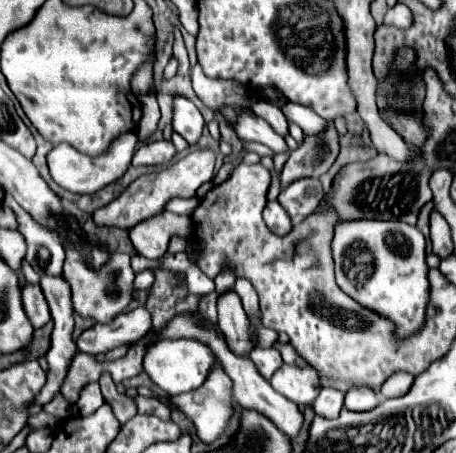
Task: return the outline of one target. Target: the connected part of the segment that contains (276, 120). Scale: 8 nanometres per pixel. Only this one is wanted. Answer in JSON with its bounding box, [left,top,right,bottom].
[252,100,288,134]

